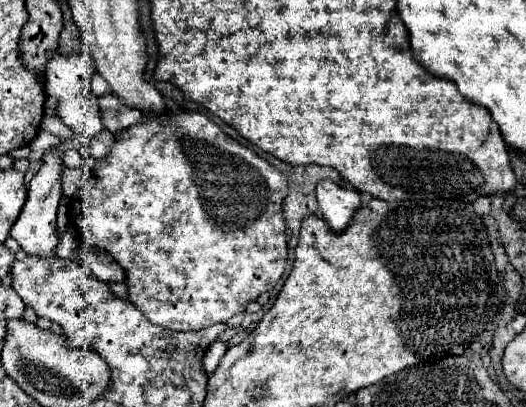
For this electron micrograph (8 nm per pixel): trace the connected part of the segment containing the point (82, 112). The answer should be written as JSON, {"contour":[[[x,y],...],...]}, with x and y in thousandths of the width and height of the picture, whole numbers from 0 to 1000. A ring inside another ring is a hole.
{"contour":[[[158,120],[146,135],[116,135],[108,130],[105,140],[93,145],[89,160],[89,204],[86,204],[86,224],[89,233],[101,233],[112,243],[112,263],[108,263],[108,283],[116,287],[116,297],[139,317],[139,327],[162,337],[162,346],[169,351],[177,337],[184,337],[188,327],[200,322],[192,278],[188,278],[188,253],[184,238],[173,229],[173,189],[181,184],[181,160],[177,160],[177,140],[165,120]]]}

